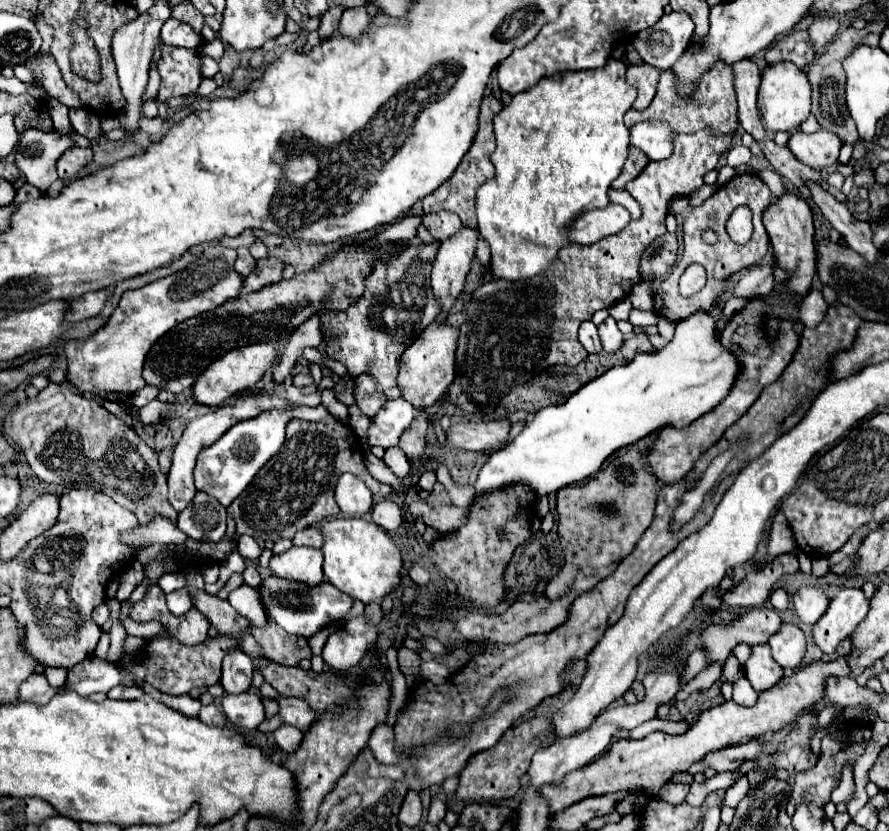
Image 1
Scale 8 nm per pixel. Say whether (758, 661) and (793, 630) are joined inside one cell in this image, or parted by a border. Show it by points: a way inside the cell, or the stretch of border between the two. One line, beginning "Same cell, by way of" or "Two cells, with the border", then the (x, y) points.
Two cells, with the border (767, 643), (770, 645), (772, 659), (775, 660), (775, 662), (777, 662), (779, 666), (782, 666), (788, 673)

